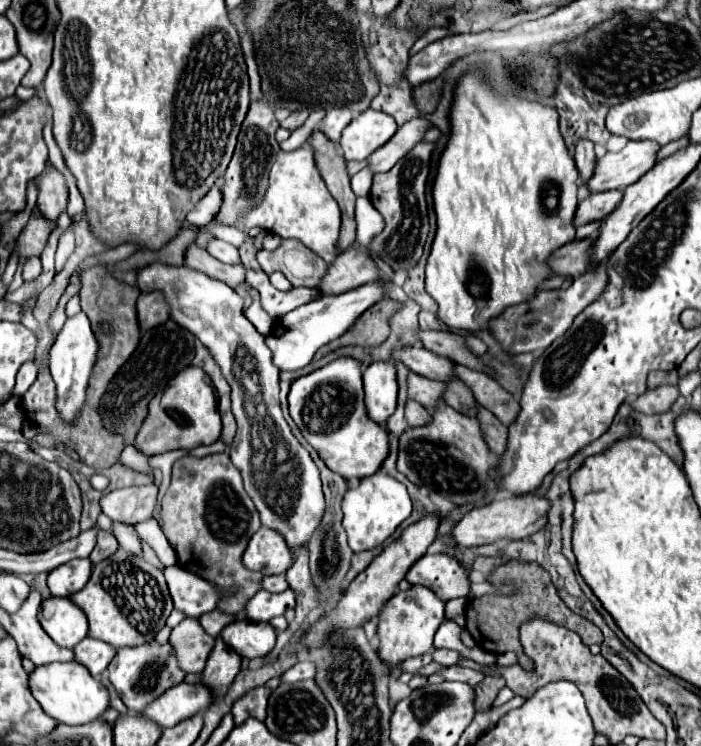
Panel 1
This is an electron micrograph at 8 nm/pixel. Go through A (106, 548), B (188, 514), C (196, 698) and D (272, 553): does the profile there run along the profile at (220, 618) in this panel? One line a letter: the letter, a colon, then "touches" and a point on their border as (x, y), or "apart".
A: apart
B: touches (226, 611)
C: apart
D: apart

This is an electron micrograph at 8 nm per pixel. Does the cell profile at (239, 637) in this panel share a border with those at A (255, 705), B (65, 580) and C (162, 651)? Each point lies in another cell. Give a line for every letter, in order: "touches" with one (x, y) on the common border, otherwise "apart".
A: apart
B: apart
C: apart

